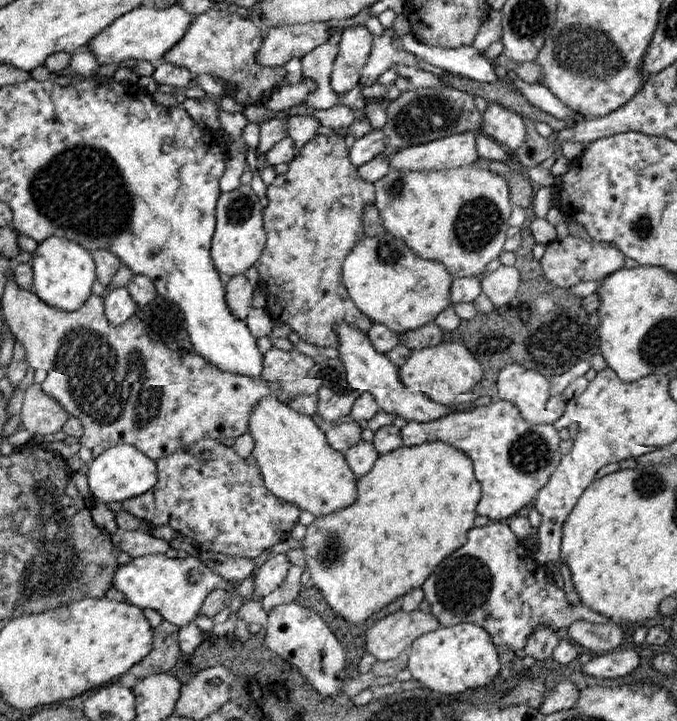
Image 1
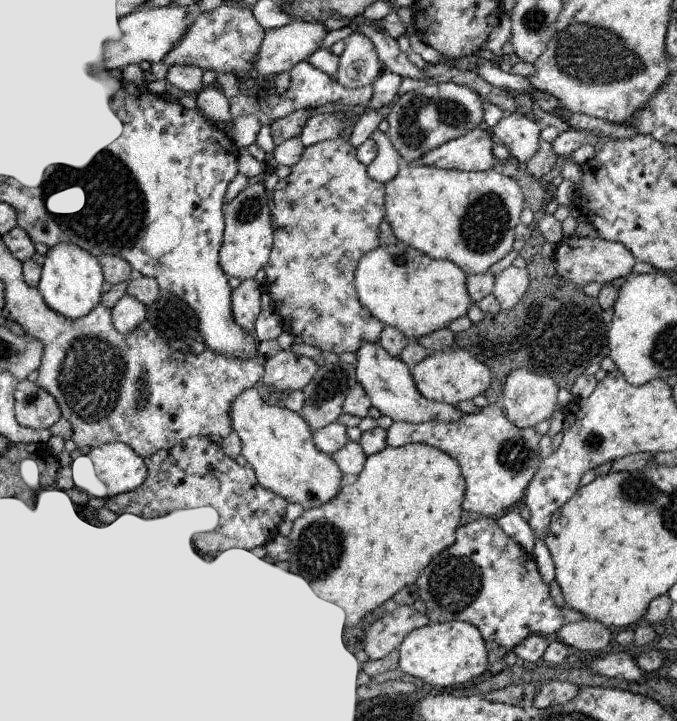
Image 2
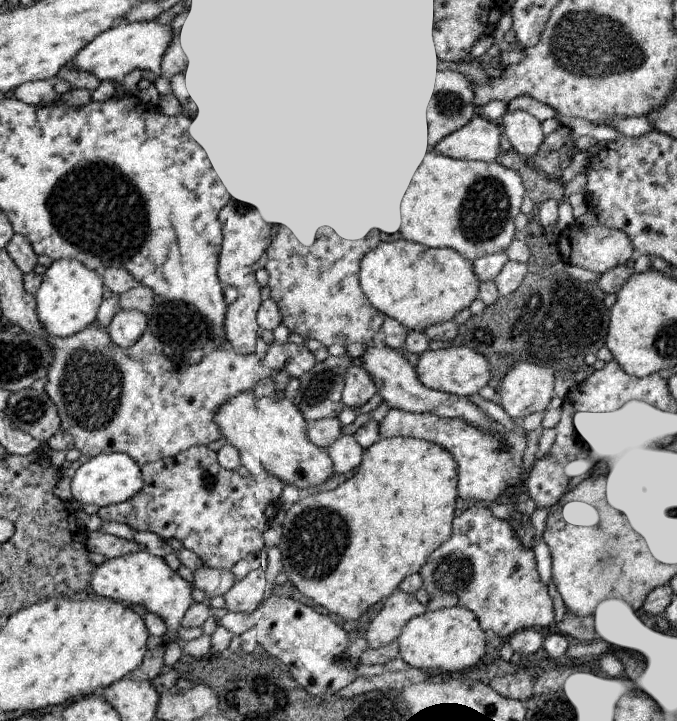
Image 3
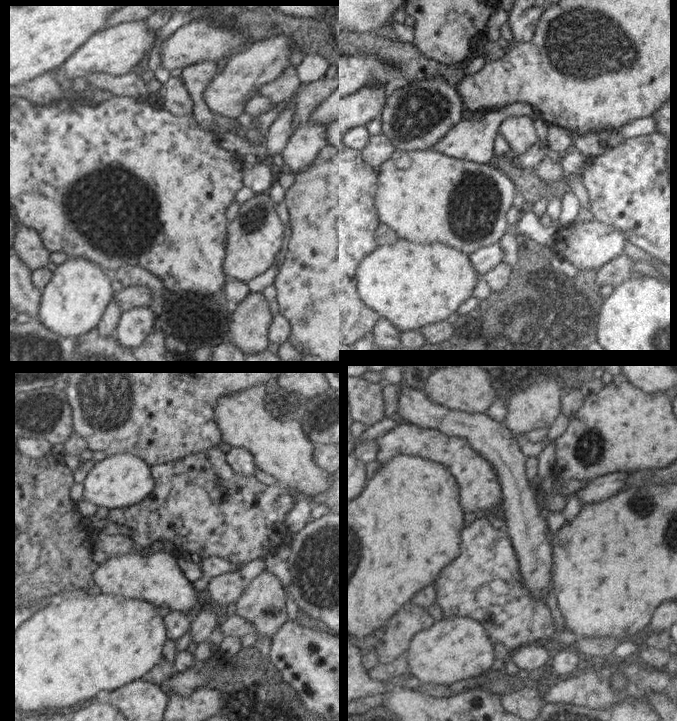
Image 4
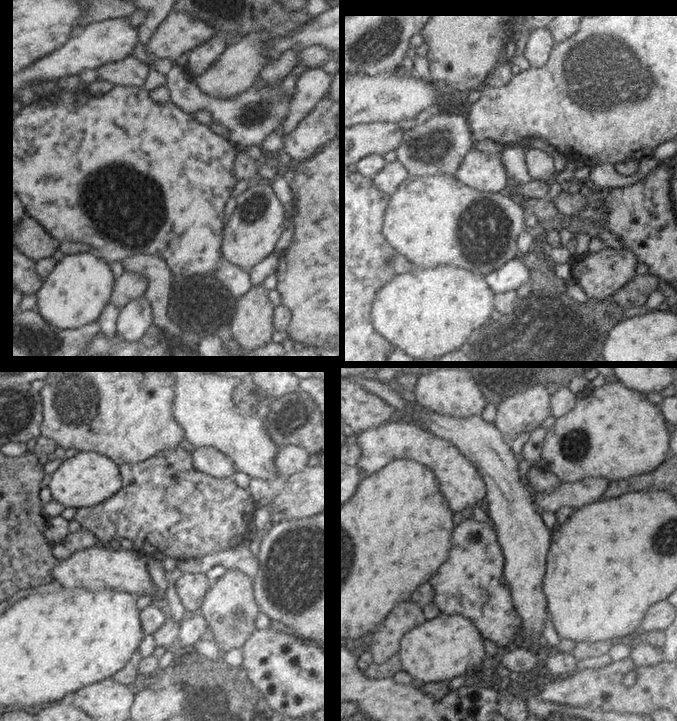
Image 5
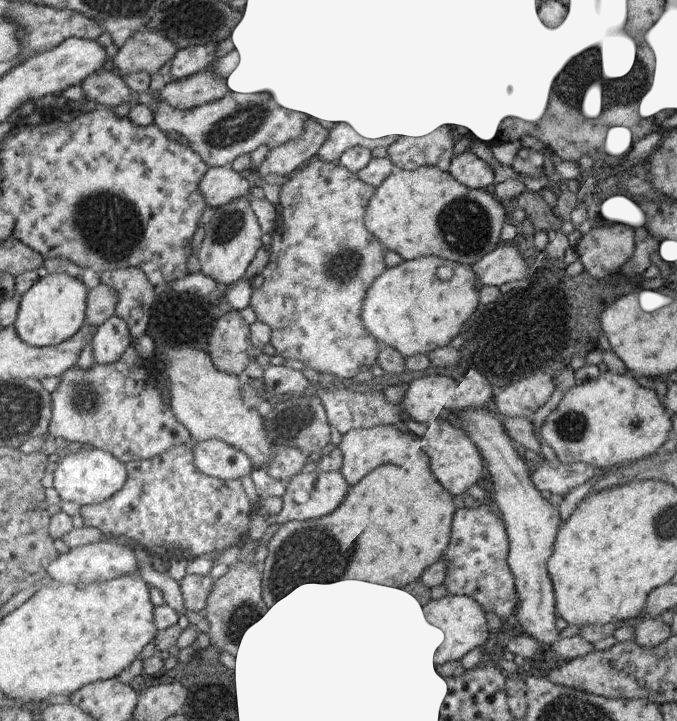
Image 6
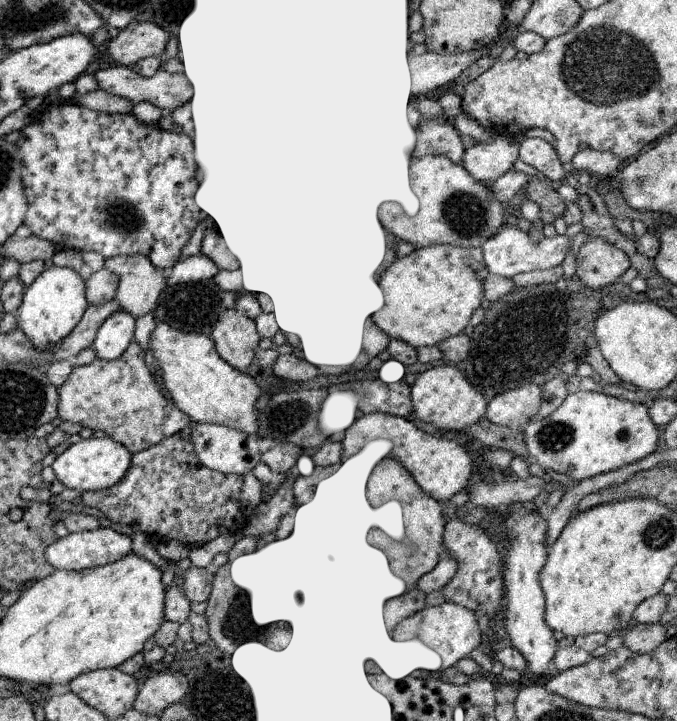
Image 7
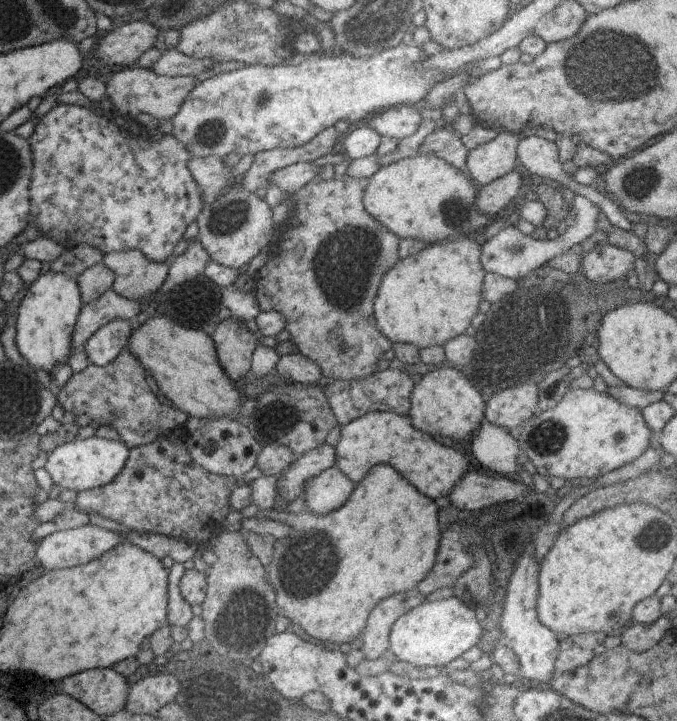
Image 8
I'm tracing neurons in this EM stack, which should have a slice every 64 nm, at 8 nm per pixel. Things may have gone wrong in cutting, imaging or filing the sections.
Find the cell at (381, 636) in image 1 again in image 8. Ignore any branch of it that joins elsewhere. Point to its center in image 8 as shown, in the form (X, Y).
(376, 634)

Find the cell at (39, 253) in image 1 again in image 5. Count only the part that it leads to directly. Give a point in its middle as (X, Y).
(74, 295)

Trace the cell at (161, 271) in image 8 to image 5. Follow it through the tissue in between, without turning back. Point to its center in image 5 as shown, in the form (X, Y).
(160, 279)

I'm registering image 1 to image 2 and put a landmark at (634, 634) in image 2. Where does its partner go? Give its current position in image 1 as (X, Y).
(643, 635)

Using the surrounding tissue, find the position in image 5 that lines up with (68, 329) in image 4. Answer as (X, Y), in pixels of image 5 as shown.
(72, 318)

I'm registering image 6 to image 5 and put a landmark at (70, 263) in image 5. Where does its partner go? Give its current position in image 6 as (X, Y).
(50, 278)

